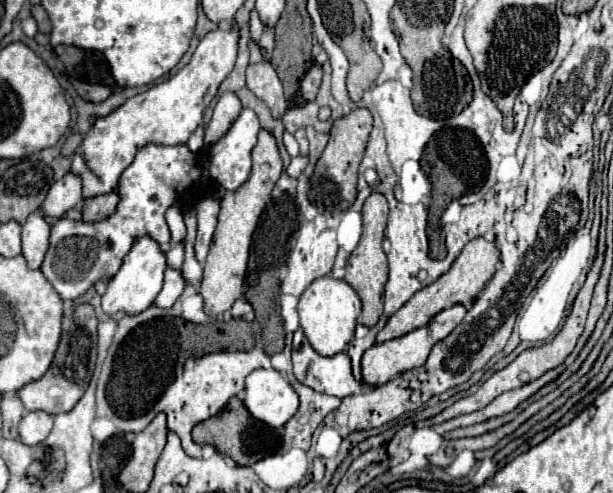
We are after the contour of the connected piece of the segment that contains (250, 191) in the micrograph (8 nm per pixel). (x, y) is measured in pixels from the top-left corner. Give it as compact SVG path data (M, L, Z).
M260 129L258 143L252 149L252 173L248 181L236 189L228 191L222 201L220 201L220 215L218 215L218 227L214 231L214 239L204 263L204 279L200 285L200 295L204 297L204 307L210 317L218 317L224 311L232 307L236 299L242 297L242 287L244 287L244 275L248 267L248 257L250 257L250 243L254 229L260 221L262 211L266 209L268 201L272 199L272 189L276 181L280 179L282 173L282 159L278 151L278 143L274 135L266 129Z

